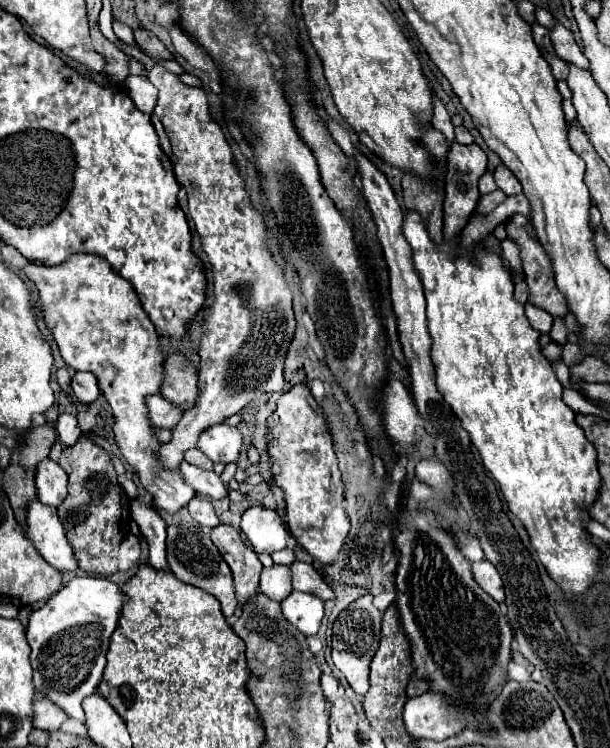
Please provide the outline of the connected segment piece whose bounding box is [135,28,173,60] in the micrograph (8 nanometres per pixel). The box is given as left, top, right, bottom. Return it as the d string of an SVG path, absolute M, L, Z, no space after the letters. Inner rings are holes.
M137 28L135 30L135 42L137 46L151 58L155 60L169 60L173 58L173 54L161 44L161 40L151 32L151 30L145 30L145 28Z

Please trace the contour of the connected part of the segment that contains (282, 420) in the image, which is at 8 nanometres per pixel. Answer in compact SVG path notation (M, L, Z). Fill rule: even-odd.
M295 384L279 398L267 430L267 442L273 480L285 492L291 534L313 558L333 564L349 532L349 518L343 510L343 482L333 440L323 410L311 396L307 384Z

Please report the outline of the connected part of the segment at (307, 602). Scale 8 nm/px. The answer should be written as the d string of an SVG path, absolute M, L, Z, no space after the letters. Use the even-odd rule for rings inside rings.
M291 592L281 602L283 616L297 626L305 636L313 636L319 630L321 618L323 618L323 600L319 600L313 594L307 592Z

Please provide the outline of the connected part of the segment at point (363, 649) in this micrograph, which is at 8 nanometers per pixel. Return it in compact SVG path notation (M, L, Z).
M365 594L349 604L333 622L333 662L343 672L355 694L365 694L369 690L369 664L379 648L381 634L381 612L373 606L373 596Z

